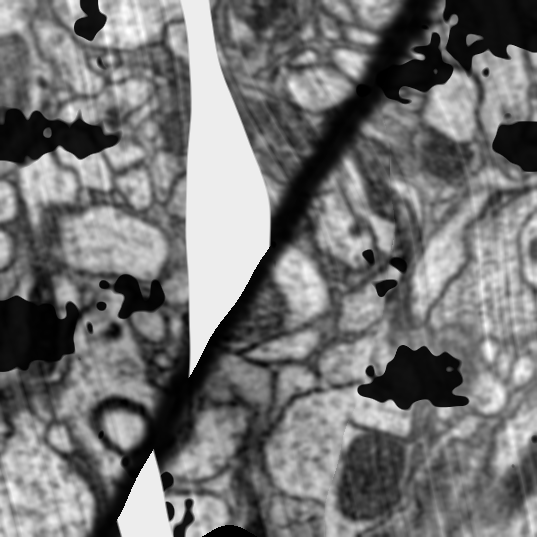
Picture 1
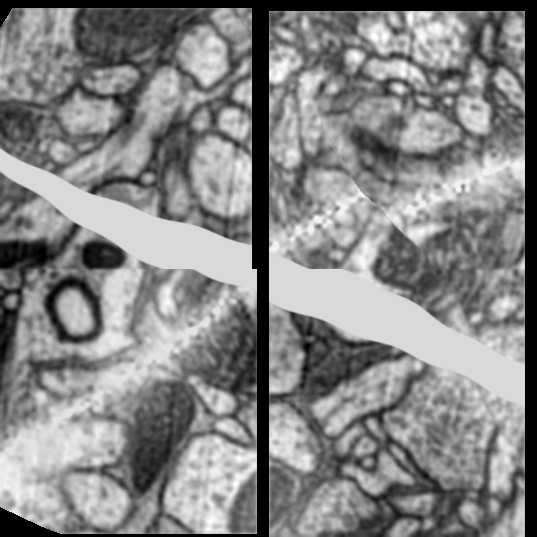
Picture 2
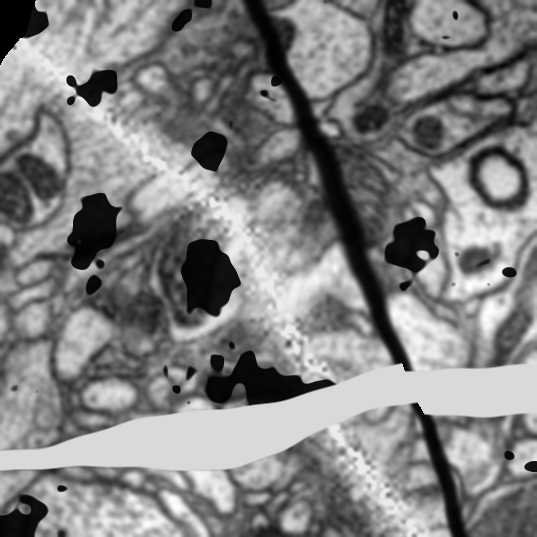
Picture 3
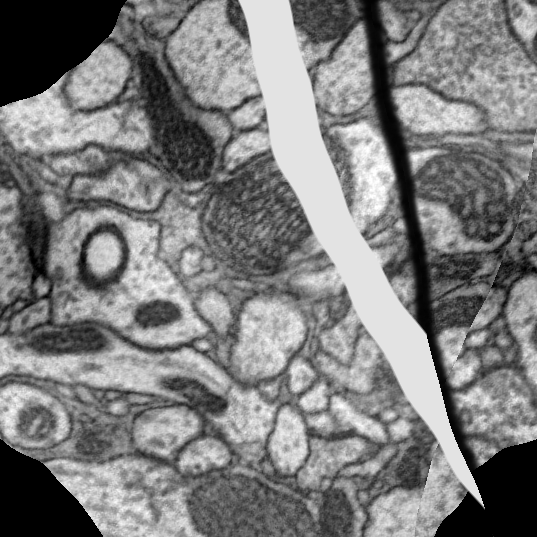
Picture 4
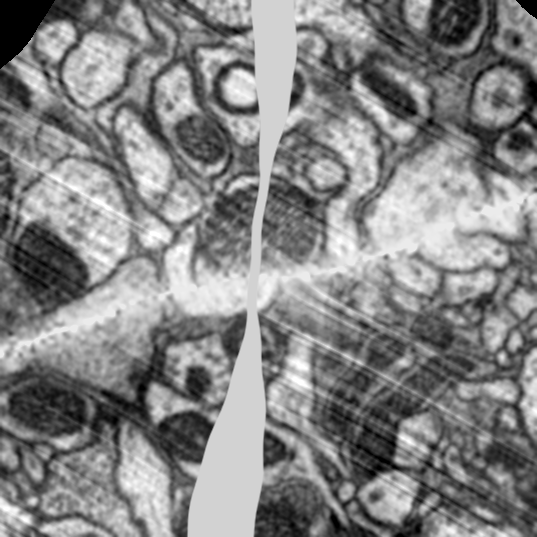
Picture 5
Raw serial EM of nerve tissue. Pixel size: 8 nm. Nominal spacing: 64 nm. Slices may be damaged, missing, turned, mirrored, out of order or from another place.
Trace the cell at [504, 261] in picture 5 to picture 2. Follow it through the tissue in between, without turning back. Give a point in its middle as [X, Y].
[199, 53]

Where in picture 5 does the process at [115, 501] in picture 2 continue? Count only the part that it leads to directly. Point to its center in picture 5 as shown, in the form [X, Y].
[99, 62]

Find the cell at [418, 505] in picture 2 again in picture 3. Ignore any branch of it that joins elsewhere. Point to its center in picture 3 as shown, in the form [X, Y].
[132, 100]

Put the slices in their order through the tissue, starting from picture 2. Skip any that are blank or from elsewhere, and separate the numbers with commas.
2, 4, 3, 1, 5

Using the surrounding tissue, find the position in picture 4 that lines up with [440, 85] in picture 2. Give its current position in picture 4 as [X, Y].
[493, 350]

